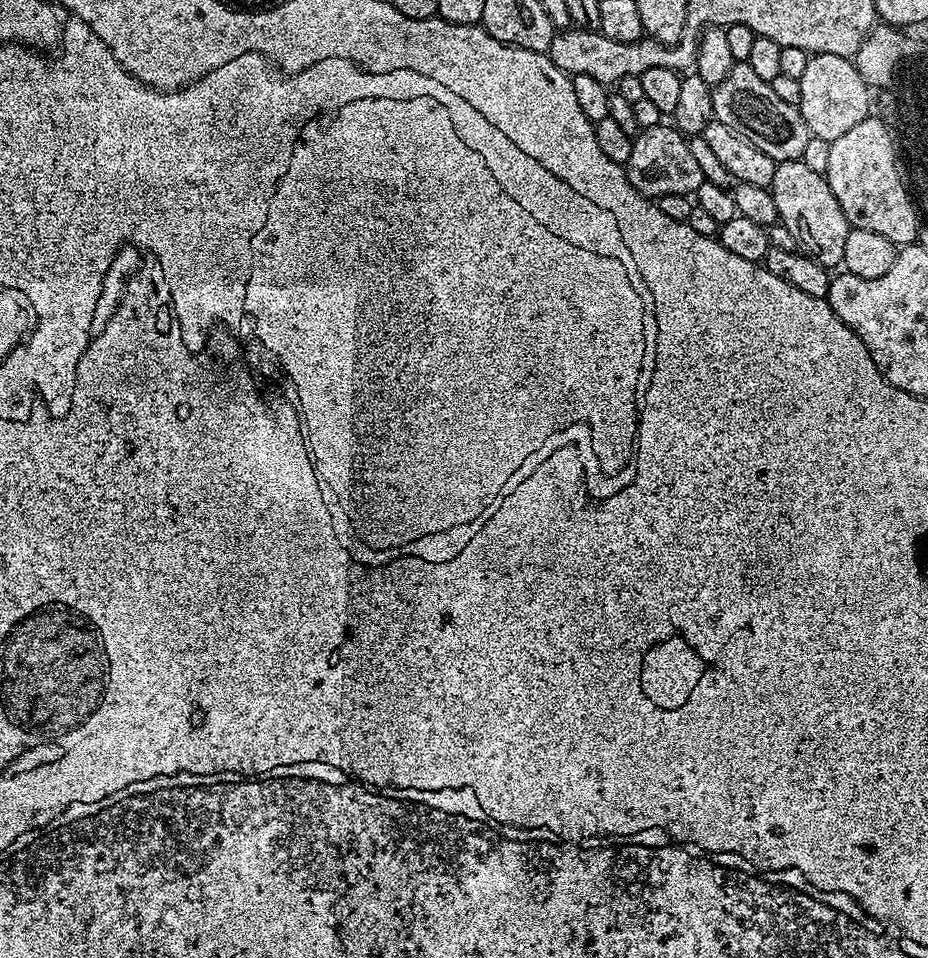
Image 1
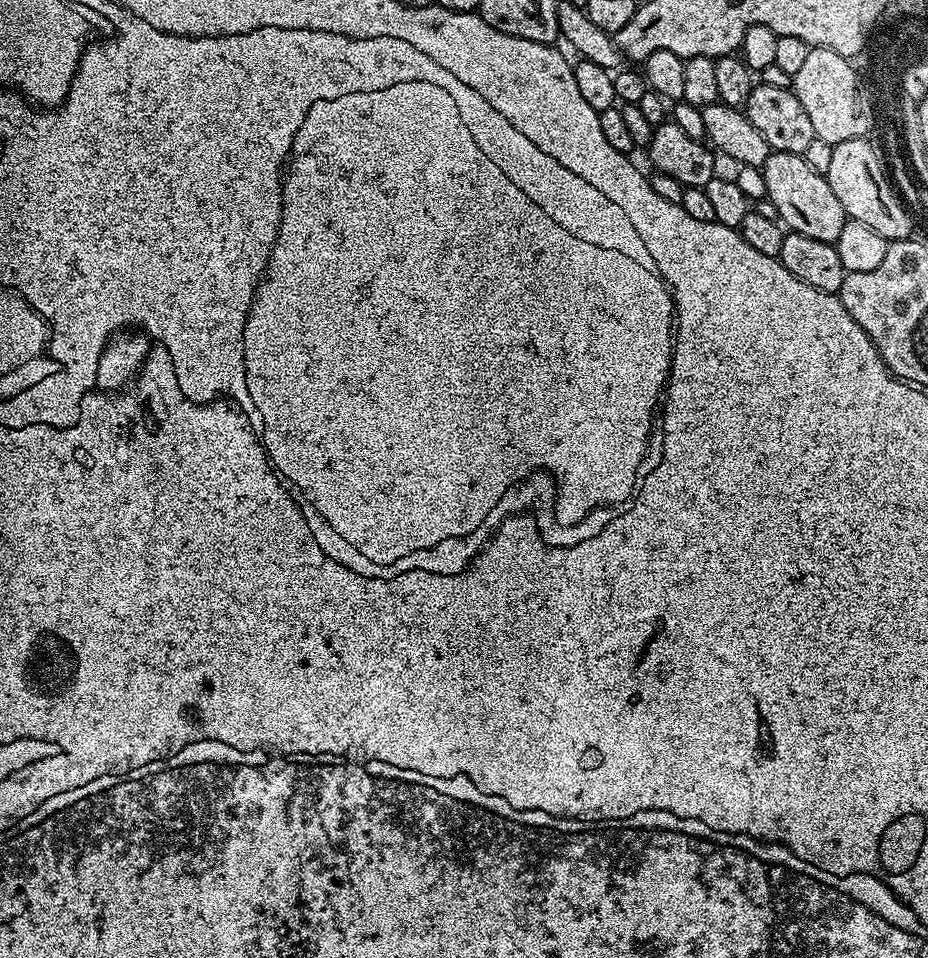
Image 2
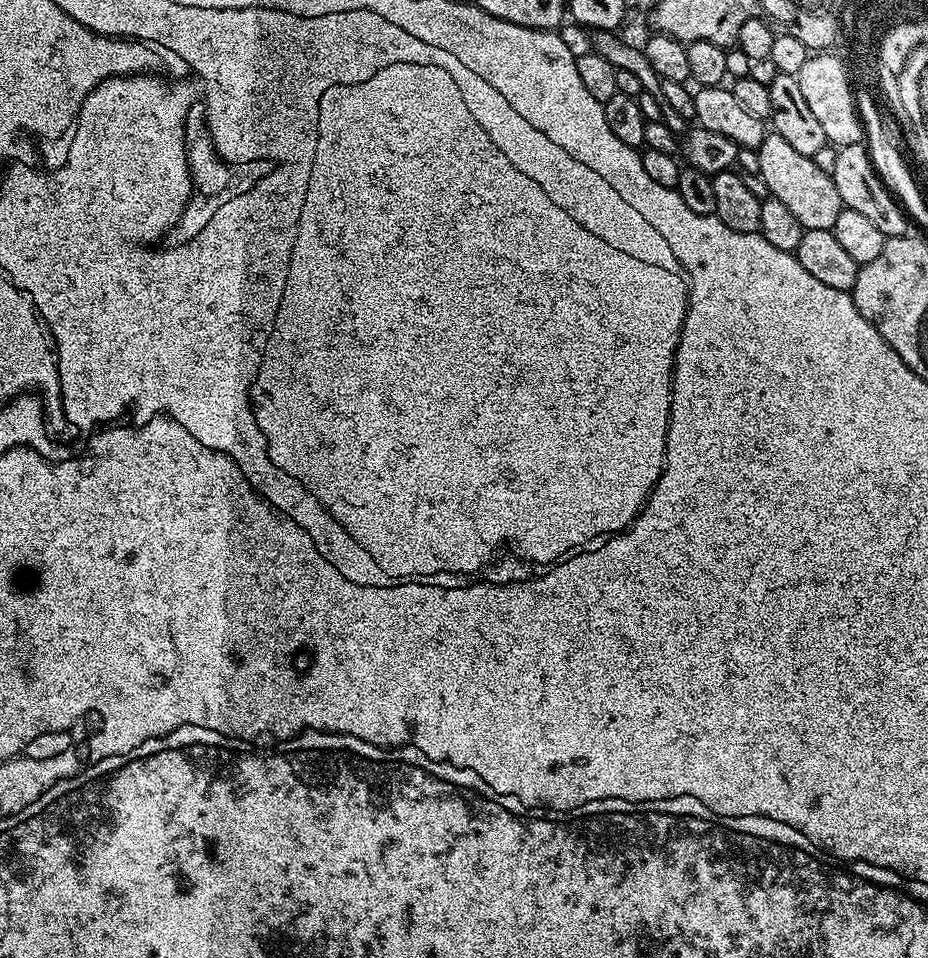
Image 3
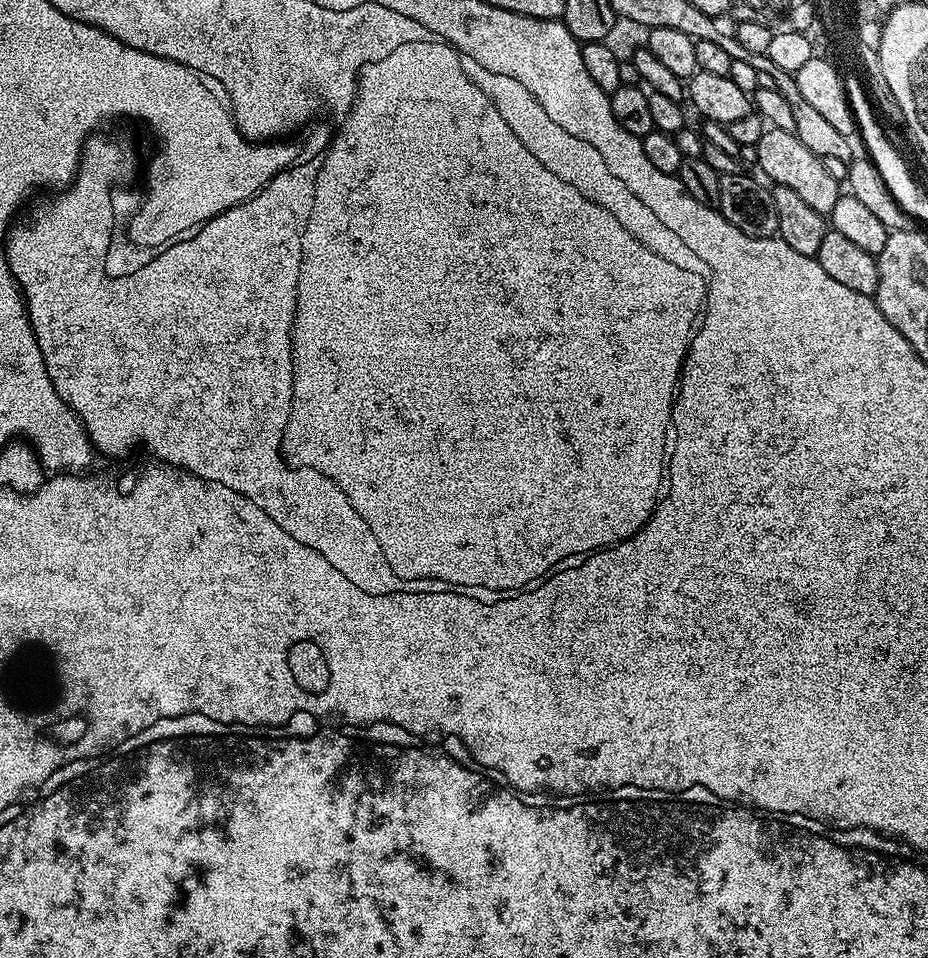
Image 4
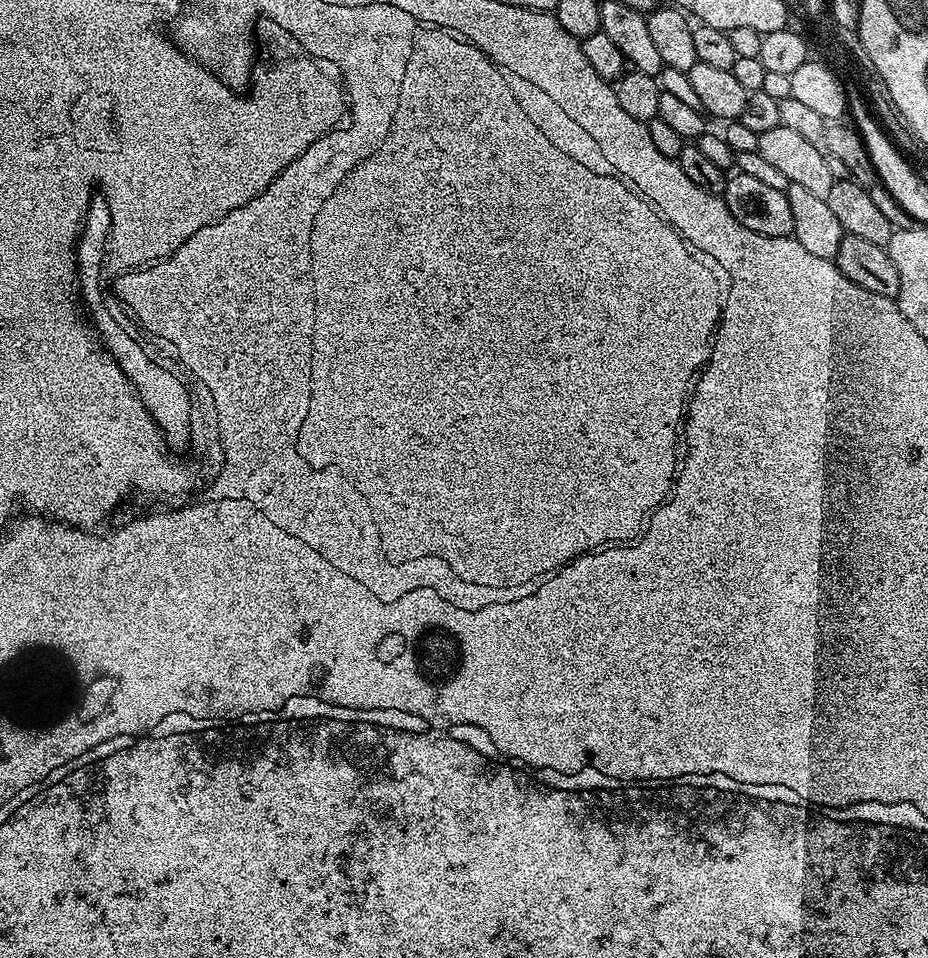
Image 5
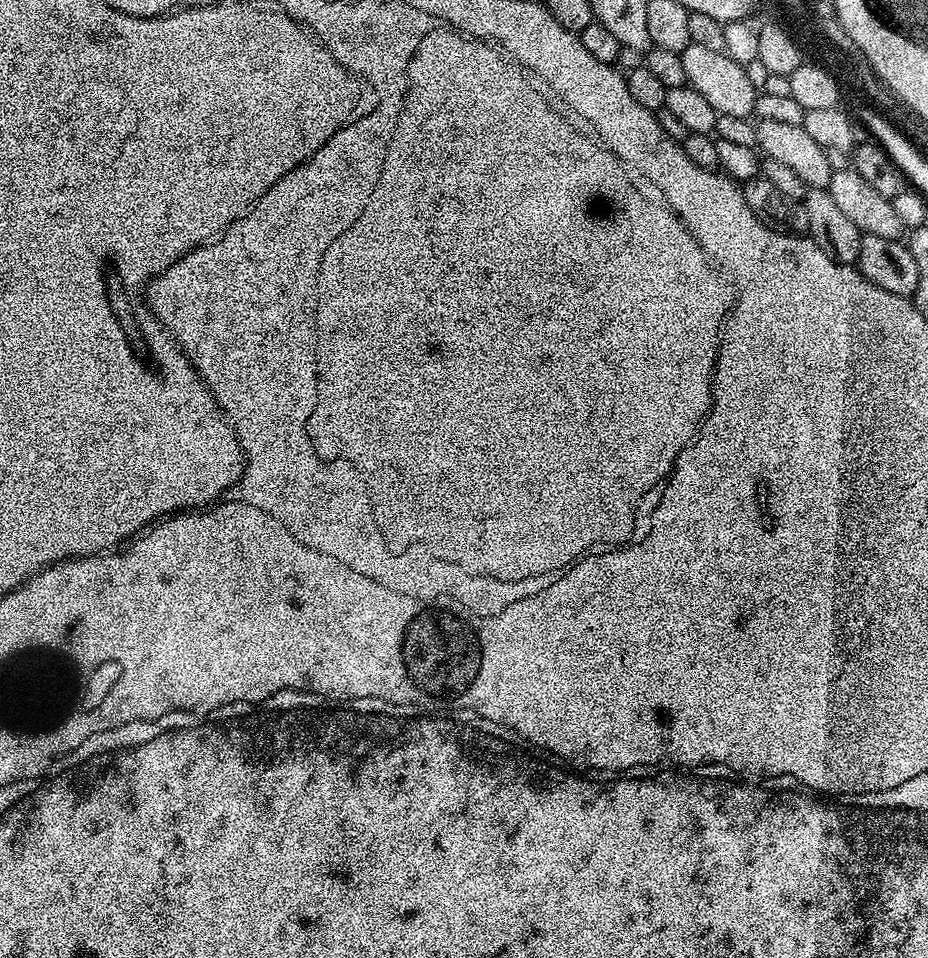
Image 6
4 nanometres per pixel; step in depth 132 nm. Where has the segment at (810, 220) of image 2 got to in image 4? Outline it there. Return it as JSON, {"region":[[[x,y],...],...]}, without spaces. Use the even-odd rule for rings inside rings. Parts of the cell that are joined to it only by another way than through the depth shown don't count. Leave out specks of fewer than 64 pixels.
{"region":[[[769,127],[762,133],[755,146],[755,167],[761,168],[773,185],[790,186],[790,190],[795,190],[814,210],[825,214],[830,214],[834,210],[834,202],[838,202],[842,195],[841,181],[835,180],[828,173],[820,158],[809,147],[804,146],[794,132]]]}

